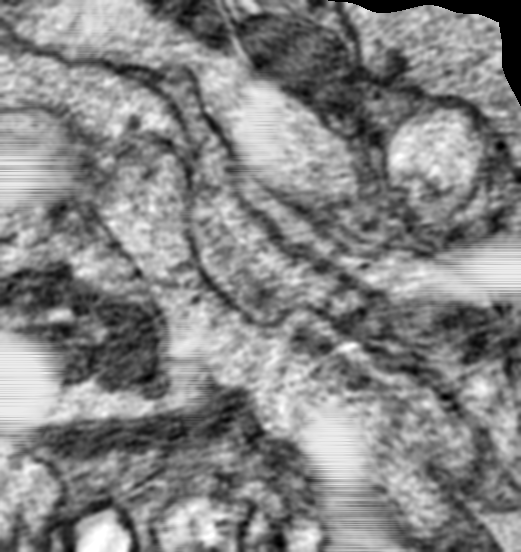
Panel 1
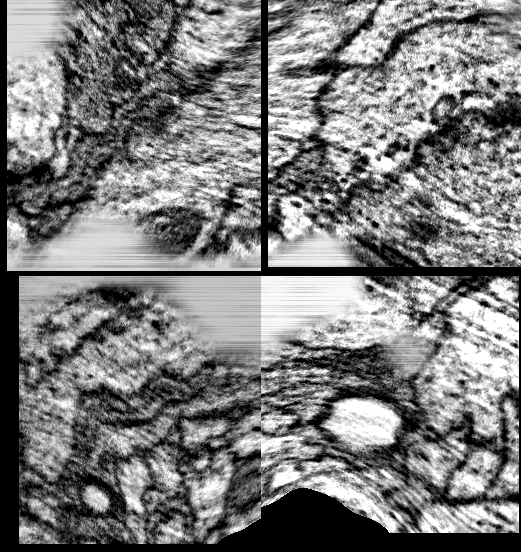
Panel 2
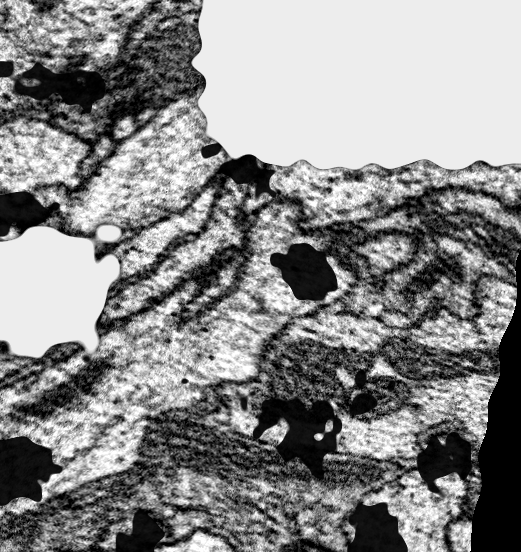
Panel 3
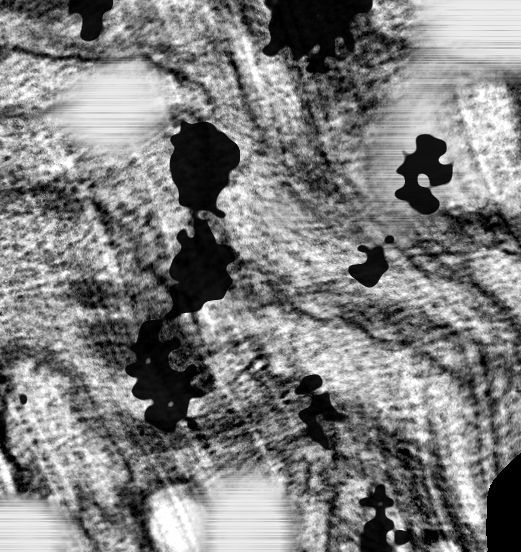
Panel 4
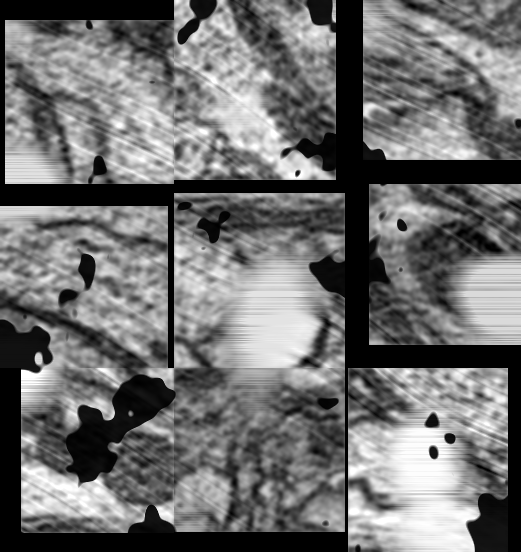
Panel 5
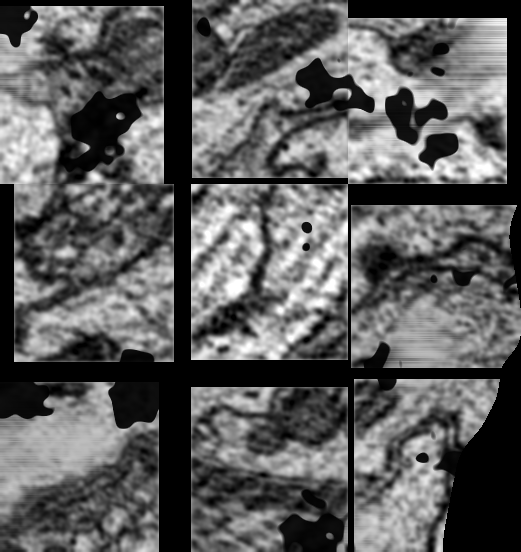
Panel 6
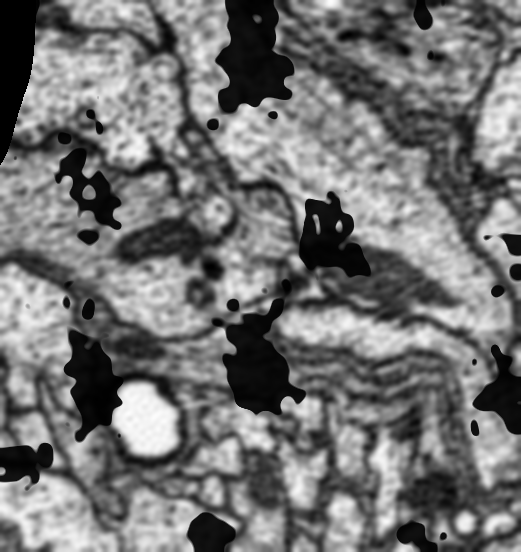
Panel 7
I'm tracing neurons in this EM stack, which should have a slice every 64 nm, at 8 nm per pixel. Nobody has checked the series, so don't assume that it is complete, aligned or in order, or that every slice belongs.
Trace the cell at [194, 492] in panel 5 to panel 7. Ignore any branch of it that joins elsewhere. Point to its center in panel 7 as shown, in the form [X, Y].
[251, 421]

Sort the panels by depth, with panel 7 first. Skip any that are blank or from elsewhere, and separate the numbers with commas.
7, 2, 4, 6, 1, 3, 5

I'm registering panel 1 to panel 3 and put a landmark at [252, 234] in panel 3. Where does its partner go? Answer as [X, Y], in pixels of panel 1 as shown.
[191, 198]

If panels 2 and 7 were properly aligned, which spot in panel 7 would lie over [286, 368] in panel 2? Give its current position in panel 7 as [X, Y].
[211, 361]

